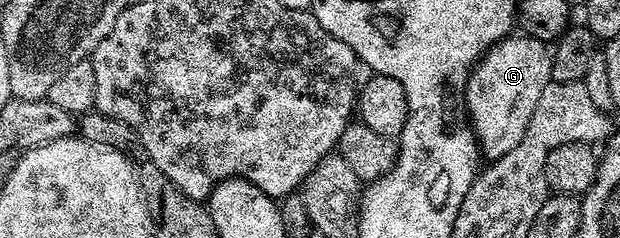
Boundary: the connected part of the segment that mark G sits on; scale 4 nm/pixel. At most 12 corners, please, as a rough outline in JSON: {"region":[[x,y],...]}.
{"region":[[508,36],[467,76],[482,157],[525,136],[553,50]]}

